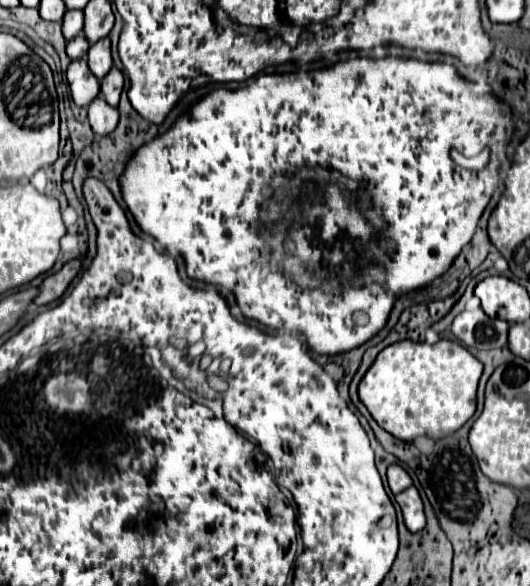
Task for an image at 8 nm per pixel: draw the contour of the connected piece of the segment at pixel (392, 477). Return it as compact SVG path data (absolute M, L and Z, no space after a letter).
M392 464L392 466L388 466L388 486L390 486L392 494L396 496L402 490L406 490L406 488L412 486L412 478L398 464Z

